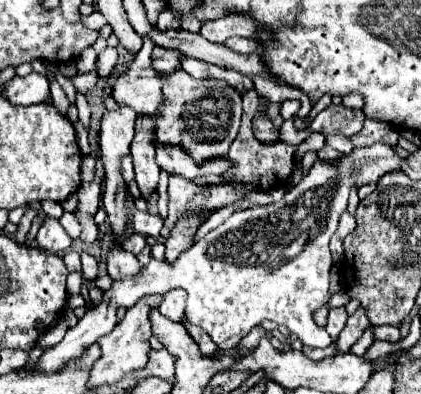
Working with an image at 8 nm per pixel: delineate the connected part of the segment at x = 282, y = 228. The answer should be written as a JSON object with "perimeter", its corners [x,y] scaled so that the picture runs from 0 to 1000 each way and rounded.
{"perimeter":[[[910,360],[867,371],[867,376],[838,376],[834,391],[815,391],[800,406],[758,406],[753,401],[748,416],[734,426],[734,437],[720,447],[720,457],[710,467],[691,472],[682,482],[682,492],[663,508],[663,518],[606,523],[606,528],[591,528],[577,538],[558,538],[520,579],[501,584],[487,604],[463,614],[458,629],[439,635],[411,670],[401,670],[397,660],[359,660],[349,675],[340,675],[340,685],[325,701],[273,711],[264,736],[249,741],[245,772],[211,787],[188,812],[183,827],[164,832],[154,858],[140,873],[107,883],[83,934],[55,929],[40,939],[40,954],[78,954],[88,944],[97,944],[97,949],[140,944],[145,934],[154,934],[154,924],[164,914],[178,914],[183,904],[192,904],[192,893],[202,893],[202,883],[226,873],[230,858],[249,853],[249,843],[264,843],[273,832],[273,822],[278,822],[273,787],[283,777],[292,777],[292,782],[316,777],[330,756],[340,756],[349,746],[392,746],[406,731],[444,736],[449,756],[444,756],[444,777],[439,777],[439,817],[482,832],[525,888],[553,883],[601,827],[620,822],[625,812],[648,812],[663,827],[682,827],[686,843],[701,848],[724,878],[777,883],[791,863],[781,858],[772,832],[748,822],[743,797],[748,797],[748,787],[767,782],[786,761],[781,685],[786,685],[791,665],[786,665],[786,645],[781,645],[781,604],[800,584],[805,548],[824,528],[824,503],[829,503],[834,482],[857,477],[881,462],[895,462],[919,437],[952,431],[957,411],[962,411],[962,401],[943,396],[938,371],[924,371]]]}

